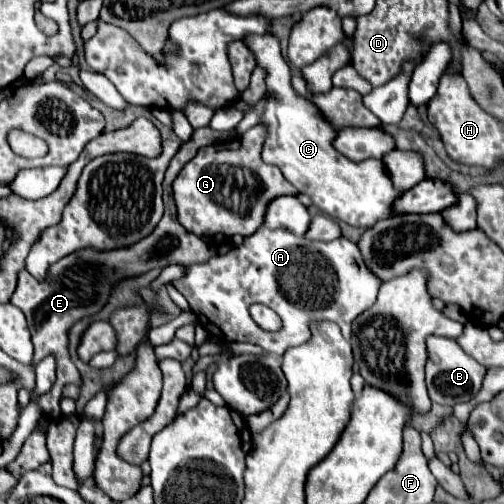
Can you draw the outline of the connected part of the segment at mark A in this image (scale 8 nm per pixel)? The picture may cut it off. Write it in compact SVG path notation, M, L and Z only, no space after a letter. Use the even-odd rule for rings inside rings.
M261 226L255 234L251 234L249 238L245 238L241 246L231 248L227 254L223 254L223 256L213 256L213 258L209 258L209 262L203 262L203 264L187 266L187 268L185 268L185 276L179 278L179 280L173 280L171 284L187 298L187 302L191 304L191 310L193 310L193 312L197 314L197 318L199 318L199 324L201 324L207 332L211 332L215 338L219 338L219 340L223 340L223 342L251 342L251 344L261 346L265 352L273 352L273 354L283 356L289 348L301 346L301 344L305 344L305 342L311 338L311 324L313 324L313 322L331 320L331 322L339 324L343 336L345 336L347 340L351 340L351 322L361 314L361 310L367 310L367 308L375 302L377 290L379 290L379 286L381 286L381 280L365 266L365 260L361 258L359 246L357 246L355 242L347 240L347 238L337 238L337 240L333 240L333 242L309 242L305 236L295 236L295 234L291 234L289 230L281 230L281 228L279 228L279 230L269 230L267 226ZM255 302L261 302L261 304L269 306L271 310L275 310L277 316L279 316L281 322L283 322L283 330L279 330L279 332L265 332L265 330L257 326L249 313L251 304L255 304Z

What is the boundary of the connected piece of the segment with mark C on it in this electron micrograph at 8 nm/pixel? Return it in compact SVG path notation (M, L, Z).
M265 34L251 36L245 40L245 44L255 52L257 64L267 70L267 90L273 92L261 120L261 124L269 130L263 146L263 160L279 166L283 176L331 218L343 220L357 228L369 228L375 226L375 222L395 216L393 202L401 198L403 192L393 186L381 160L371 158L357 164L333 148L333 138L337 132L319 114L317 106L293 90L291 72L281 56L279 40L273 34Z

